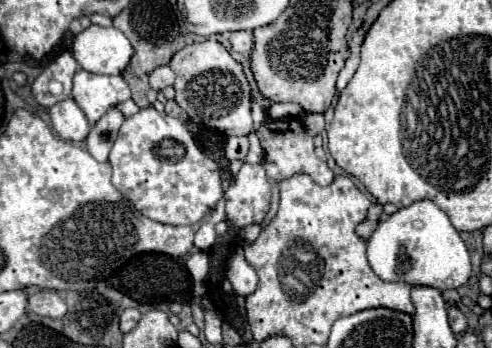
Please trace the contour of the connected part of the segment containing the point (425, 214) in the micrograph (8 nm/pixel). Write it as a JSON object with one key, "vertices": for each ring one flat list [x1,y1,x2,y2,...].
{"vertices":[[419,200,399,208,387,220,379,222,367,242,367,258,373,272,385,282,425,284,437,290,449,290,463,286,471,276,471,258,465,242,449,216,431,200]]}

